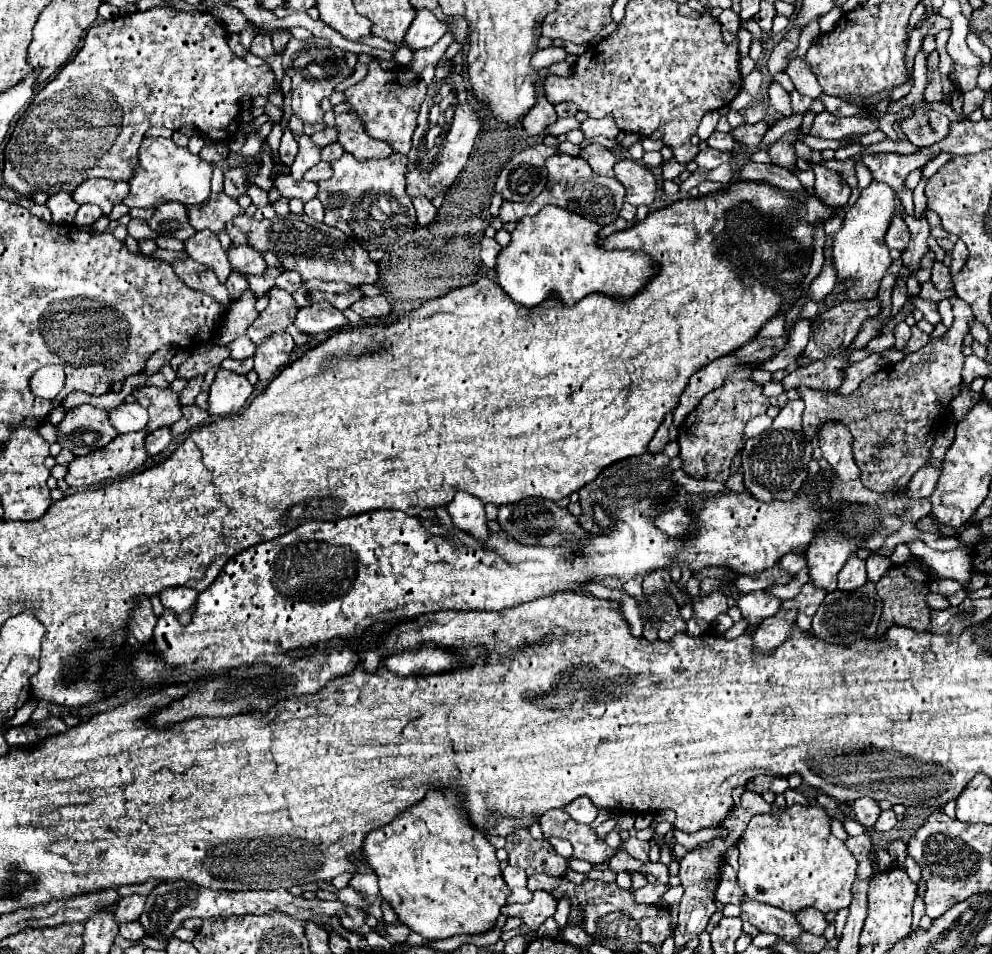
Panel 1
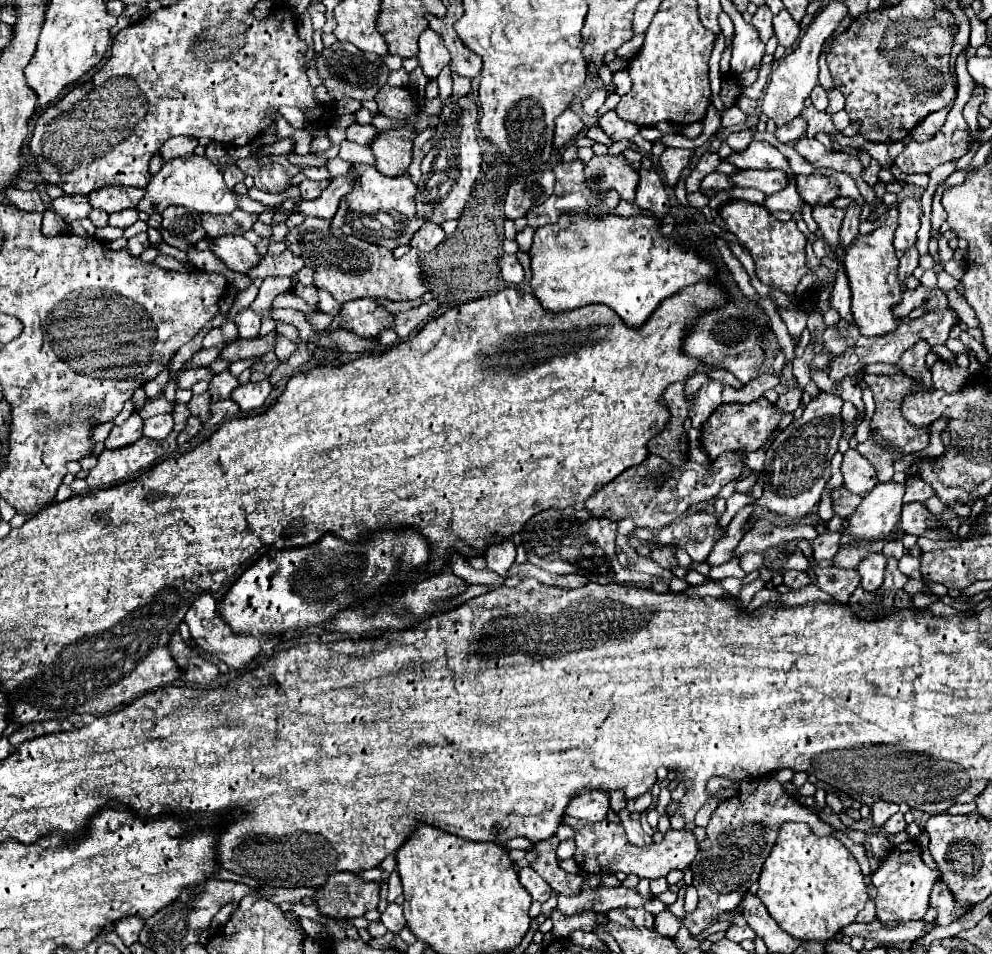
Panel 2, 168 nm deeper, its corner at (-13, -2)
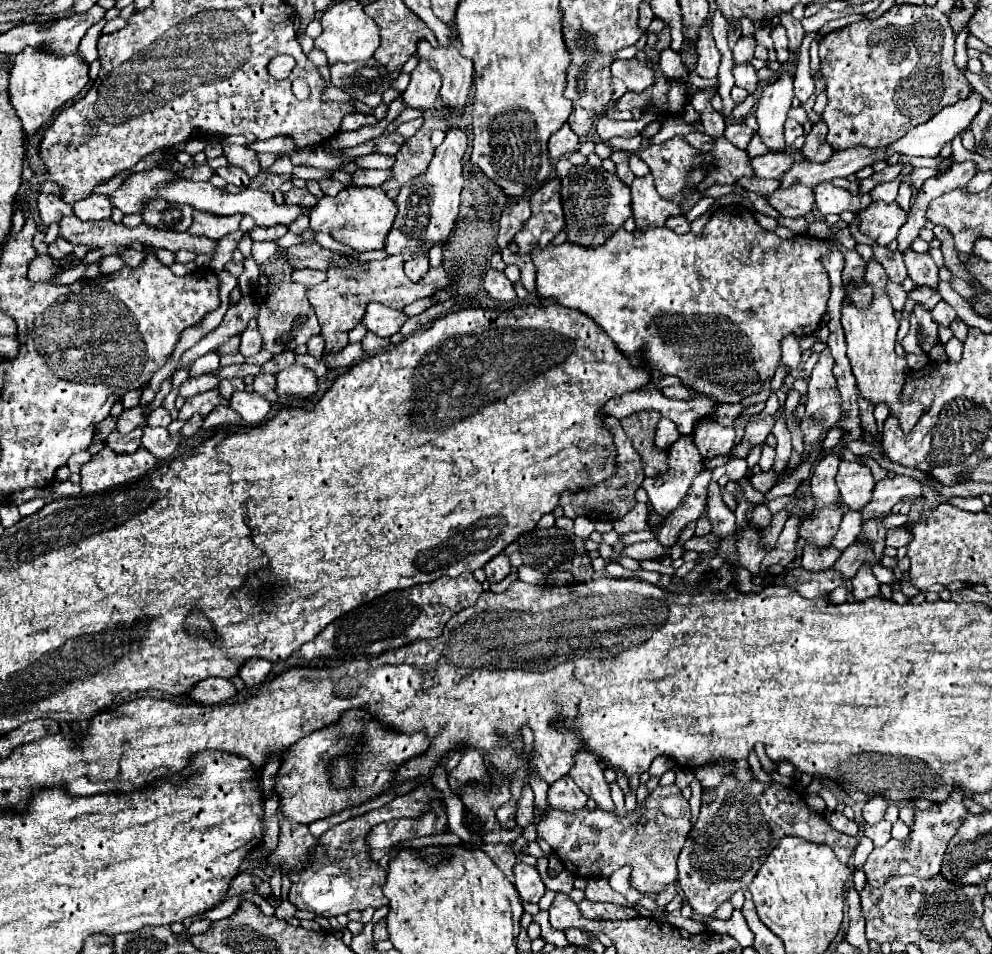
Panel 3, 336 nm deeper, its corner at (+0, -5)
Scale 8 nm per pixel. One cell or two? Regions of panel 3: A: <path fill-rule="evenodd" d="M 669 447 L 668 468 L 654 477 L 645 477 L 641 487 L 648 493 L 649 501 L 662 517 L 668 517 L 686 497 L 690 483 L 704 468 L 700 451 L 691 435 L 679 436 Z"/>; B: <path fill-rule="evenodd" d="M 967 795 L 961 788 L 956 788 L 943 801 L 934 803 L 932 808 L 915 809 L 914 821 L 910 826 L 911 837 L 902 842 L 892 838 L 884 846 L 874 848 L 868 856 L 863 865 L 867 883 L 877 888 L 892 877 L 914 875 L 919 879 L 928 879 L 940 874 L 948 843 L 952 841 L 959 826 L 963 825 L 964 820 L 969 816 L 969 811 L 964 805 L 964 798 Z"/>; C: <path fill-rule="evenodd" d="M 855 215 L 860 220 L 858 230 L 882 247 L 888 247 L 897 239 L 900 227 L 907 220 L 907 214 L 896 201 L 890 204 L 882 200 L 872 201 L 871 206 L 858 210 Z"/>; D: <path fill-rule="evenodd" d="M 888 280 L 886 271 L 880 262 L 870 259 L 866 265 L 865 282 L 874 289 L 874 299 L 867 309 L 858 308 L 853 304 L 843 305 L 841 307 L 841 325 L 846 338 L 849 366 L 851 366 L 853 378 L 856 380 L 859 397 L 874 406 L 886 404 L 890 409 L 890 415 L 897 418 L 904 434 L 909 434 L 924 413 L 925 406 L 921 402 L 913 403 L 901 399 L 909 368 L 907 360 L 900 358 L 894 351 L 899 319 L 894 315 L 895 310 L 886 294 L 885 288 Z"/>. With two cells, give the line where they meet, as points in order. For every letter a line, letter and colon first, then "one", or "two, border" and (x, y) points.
A: one
B: one
C: one
D: one

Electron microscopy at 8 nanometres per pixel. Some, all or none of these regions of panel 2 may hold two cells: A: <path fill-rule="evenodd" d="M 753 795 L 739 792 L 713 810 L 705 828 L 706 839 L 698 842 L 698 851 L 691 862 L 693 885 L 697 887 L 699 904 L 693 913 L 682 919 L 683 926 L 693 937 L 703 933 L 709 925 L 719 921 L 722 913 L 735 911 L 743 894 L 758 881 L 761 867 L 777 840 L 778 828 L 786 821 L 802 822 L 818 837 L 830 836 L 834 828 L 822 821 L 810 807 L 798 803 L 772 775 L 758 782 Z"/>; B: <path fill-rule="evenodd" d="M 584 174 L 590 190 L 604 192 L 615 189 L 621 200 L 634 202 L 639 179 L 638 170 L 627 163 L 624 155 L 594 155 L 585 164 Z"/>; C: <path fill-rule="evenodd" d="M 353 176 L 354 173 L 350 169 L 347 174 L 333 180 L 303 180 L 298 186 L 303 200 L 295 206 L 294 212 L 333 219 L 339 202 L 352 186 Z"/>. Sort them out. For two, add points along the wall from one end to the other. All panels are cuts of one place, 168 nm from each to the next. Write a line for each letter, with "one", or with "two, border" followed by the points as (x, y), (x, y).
A: one
B: one
C: two, border (330, 180), (318, 196), (303, 200)

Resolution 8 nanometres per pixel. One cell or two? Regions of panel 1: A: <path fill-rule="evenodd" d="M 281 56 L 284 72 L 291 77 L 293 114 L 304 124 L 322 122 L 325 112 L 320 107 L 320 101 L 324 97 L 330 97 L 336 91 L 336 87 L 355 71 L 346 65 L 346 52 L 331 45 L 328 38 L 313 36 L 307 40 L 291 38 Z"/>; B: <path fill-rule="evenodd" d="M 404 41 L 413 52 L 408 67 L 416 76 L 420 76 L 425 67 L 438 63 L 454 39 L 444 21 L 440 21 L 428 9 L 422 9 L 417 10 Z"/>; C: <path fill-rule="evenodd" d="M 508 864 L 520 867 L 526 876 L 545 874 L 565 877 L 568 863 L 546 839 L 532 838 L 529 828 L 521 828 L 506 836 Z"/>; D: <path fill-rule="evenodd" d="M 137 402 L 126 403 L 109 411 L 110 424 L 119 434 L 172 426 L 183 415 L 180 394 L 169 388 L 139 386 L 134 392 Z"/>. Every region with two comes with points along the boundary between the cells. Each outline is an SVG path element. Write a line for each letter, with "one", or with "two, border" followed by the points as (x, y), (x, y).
A: one
B: two, border (447, 32), (431, 46), (420, 48), (413, 52)
C: one
D: two, border (136, 402), (148, 413), (147, 428)

